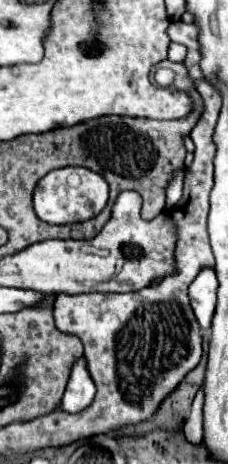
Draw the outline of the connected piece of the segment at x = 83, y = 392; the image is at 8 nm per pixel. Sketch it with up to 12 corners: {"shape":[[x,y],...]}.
{"shape":[[85,358],[77,360],[61,410],[79,414],[91,406],[95,384]]}

